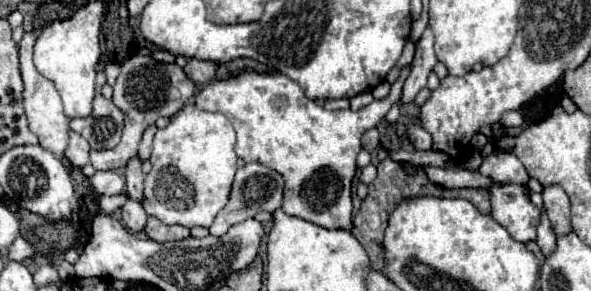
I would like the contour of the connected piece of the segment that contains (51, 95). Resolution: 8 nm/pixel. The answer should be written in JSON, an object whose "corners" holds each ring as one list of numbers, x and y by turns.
{"corners":[[25,33,19,45,19,61,21,61,21,75,23,75,23,83,25,83,25,113,27,113,27,121,29,121,29,129,37,135,39,145,47,151,51,151,57,157,63,157,67,143,69,143,69,119,63,113,63,105,61,105,61,97,57,95,57,89,53,87,53,83,49,79,45,79,43,75,37,73,31,55,33,55,33,45,35,45,35,37,33,33]]}

